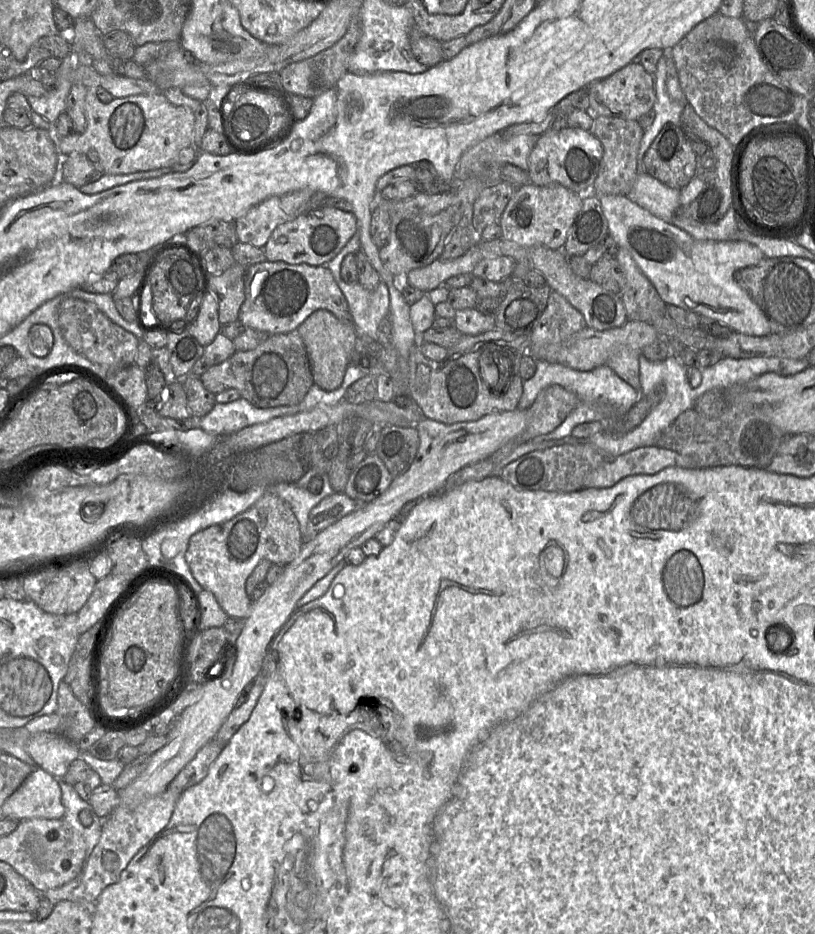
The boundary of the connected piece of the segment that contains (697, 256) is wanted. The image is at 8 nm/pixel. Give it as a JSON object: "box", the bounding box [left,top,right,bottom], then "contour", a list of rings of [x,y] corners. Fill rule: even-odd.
{"box":[597,195,771,337],"contour":[[[626,195],[597,197],[607,221],[608,234],[620,248],[630,252],[667,305],[712,318],[736,333],[759,337],[771,333],[766,316],[735,279],[738,270],[755,266],[765,258],[757,246],[743,240],[697,240],[652,215]]]}

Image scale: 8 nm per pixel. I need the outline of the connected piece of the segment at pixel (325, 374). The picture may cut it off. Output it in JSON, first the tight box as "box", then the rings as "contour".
{"box":[297,309,358,391],"contour":[[[320,309],[313,312],[297,331],[307,351],[314,384],[325,391],[338,389],[356,350],[358,336],[353,324],[338,319],[328,310]]]}

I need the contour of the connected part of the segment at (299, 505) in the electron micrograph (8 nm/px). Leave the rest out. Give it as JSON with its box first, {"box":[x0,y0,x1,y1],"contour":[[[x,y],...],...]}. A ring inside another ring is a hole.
{"box":[276,473,334,535],"contour":[[[322,473],[323,488],[320,493],[313,494],[295,483],[280,482],[276,484],[276,493],[291,506],[300,525],[301,535],[308,523],[310,511],[325,497],[334,493],[328,473]]]}

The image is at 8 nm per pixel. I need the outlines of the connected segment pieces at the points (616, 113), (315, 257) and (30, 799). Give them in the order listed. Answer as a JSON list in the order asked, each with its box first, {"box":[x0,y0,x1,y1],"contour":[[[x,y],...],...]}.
[{"box":[586,62,656,120],"contour":[[[630,62],[608,77],[591,82],[586,88],[589,109],[594,116],[638,120],[649,112],[656,102],[654,75],[648,73],[639,62]]]},{"box":[263,206,357,266],"contour":[[[319,206],[300,214],[295,219],[278,225],[263,247],[266,261],[288,264],[326,266],[357,231],[357,219],[352,212]]]},{"box":[1,767,65,820],"contour":[[[35,767],[20,787],[1,807],[2,817],[18,820],[31,818],[59,819],[65,814],[62,793],[56,777]]]}]

